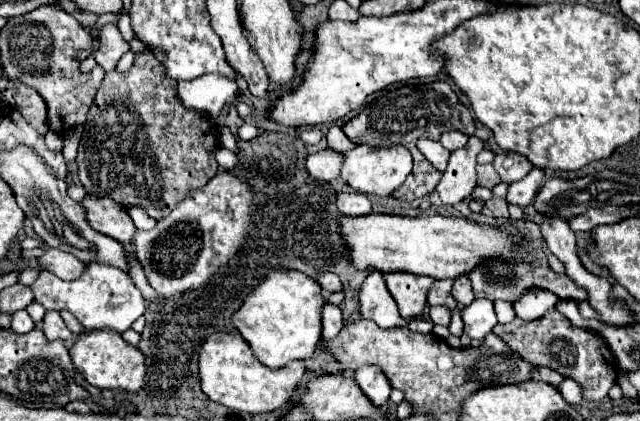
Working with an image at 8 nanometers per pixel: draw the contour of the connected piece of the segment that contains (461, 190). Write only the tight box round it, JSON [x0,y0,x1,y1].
[437,136,485,206]

